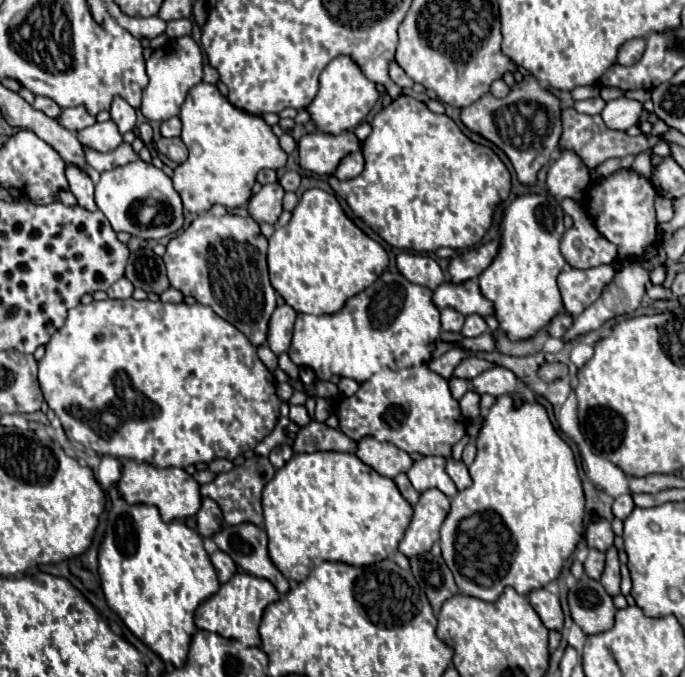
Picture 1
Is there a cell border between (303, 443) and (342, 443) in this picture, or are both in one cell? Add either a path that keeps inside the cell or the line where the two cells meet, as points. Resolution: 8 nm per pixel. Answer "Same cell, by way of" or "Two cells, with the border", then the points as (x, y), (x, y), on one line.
Same cell, by way of (329, 437)

